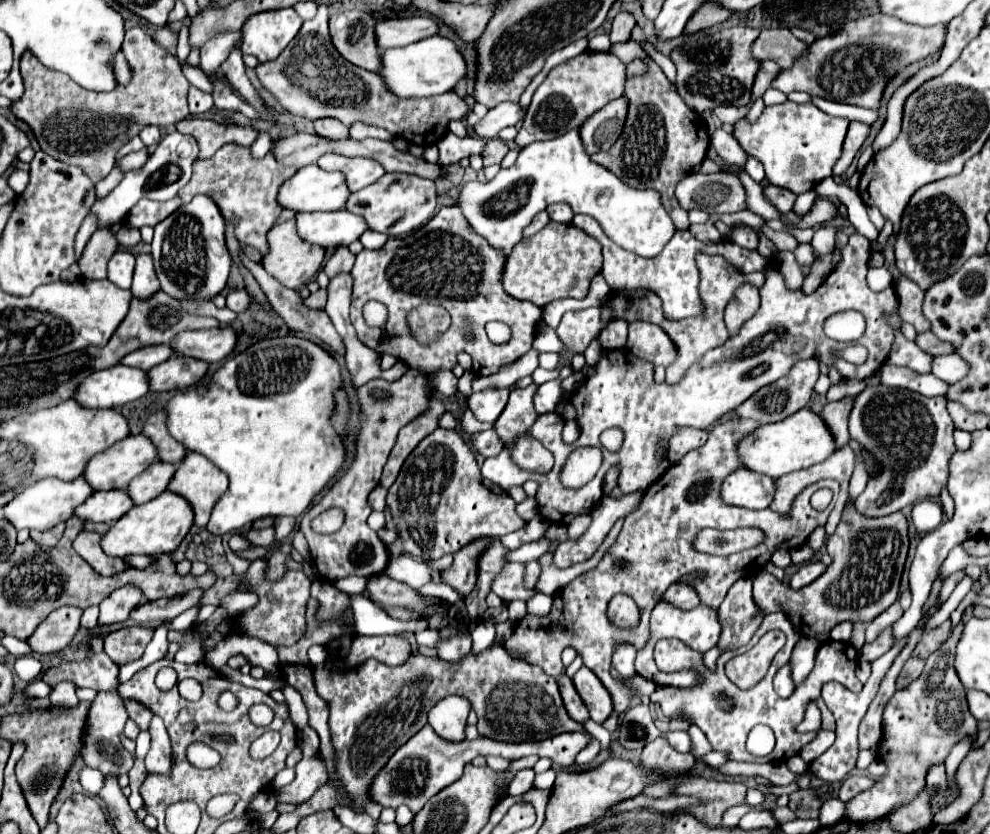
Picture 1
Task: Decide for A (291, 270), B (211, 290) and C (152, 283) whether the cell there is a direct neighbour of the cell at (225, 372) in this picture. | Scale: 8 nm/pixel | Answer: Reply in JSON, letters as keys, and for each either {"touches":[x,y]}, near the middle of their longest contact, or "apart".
{"A":"apart","B":"apart","C":"apart"}

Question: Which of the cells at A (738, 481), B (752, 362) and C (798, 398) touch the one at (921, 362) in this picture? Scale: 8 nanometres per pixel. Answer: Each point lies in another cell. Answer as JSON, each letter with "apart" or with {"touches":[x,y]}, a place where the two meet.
{"A":"apart","B":{"touches":[893,331]},"C":"apart"}

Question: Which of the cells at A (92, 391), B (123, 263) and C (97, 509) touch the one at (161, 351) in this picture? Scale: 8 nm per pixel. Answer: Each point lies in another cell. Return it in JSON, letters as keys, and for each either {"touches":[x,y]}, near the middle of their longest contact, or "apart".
{"A":{"touches":[133,366]},"B":"apart","C":"apart"}

